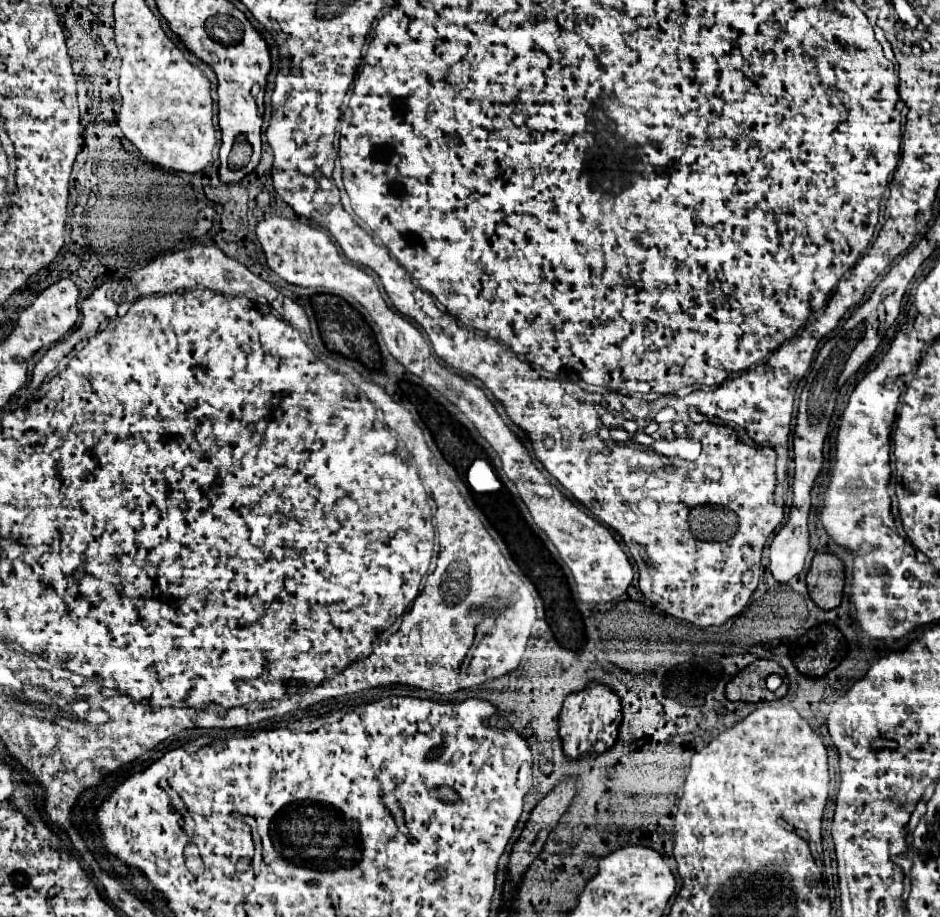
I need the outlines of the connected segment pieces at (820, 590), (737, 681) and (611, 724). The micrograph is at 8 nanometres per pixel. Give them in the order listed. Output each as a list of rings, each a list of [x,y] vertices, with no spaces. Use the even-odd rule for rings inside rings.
[[[830,552],[816,554],[808,572],[810,598],[824,610],[836,608],[844,594],[844,562]]]
[[[754,660],[750,666],[746,666],[744,670],[740,670],[728,684],[726,684],[726,698],[736,702],[762,702],[762,700],[776,700],[786,696],[788,692],[788,678],[784,668],[776,662],[776,660]],[[778,672],[780,676],[784,676],[784,684],[776,690],[770,692],[764,684],[766,676]]]
[[[588,682],[582,690],[572,692],[564,700],[564,708],[560,712],[560,736],[564,744],[564,754],[568,758],[578,758],[586,752],[600,754],[608,750],[616,742],[618,726],[622,722],[622,698],[602,682]]]

